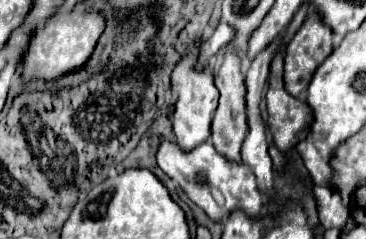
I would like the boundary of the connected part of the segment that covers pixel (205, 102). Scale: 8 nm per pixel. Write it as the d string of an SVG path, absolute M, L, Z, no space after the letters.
M196 50L194 56L190 58L182 58L176 72L172 74L172 90L176 90L178 98L176 98L176 112L174 112L174 136L176 136L176 144L180 146L180 150L184 152L192 152L196 146L200 146L202 142L206 142L210 138L210 124L212 124L212 116L218 108L218 90L214 88L214 80L210 76L210 68L196 72L194 70L196 64Z

